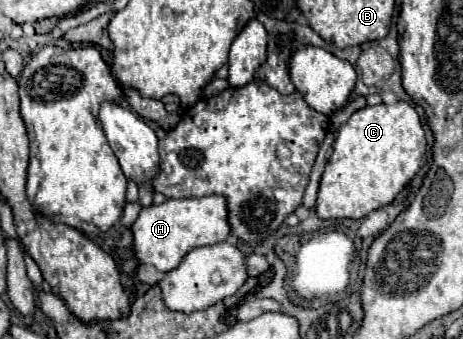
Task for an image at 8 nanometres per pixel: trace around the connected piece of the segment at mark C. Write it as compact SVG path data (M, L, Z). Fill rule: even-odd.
M381 103L355 111L339 129L333 155L325 163L315 205L317 217L363 219L371 211L389 205L425 163L425 147L427 141L421 119L409 103Z

